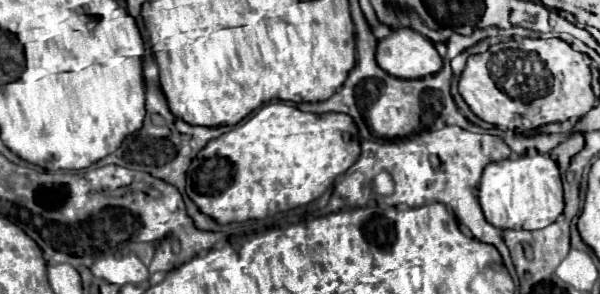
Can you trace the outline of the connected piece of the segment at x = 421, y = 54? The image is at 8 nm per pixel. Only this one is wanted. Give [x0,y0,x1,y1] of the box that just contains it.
[376,28,442,80]

